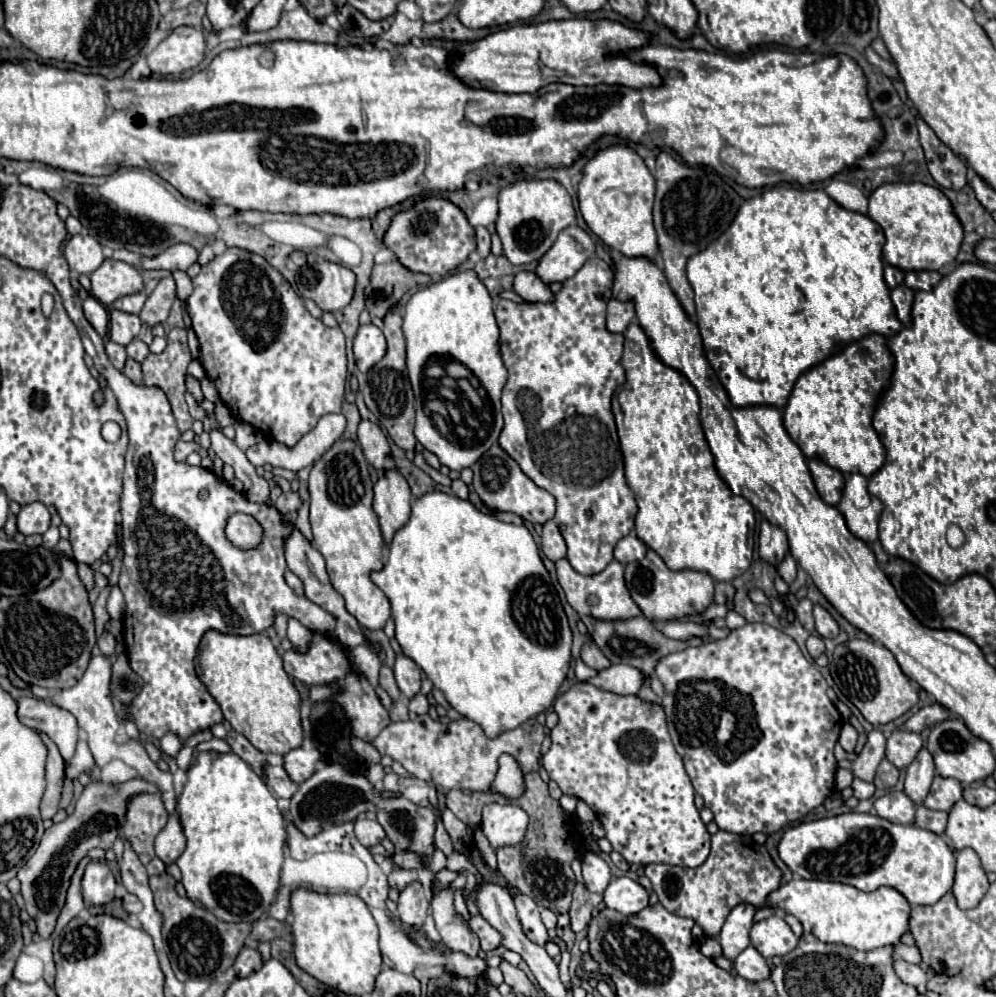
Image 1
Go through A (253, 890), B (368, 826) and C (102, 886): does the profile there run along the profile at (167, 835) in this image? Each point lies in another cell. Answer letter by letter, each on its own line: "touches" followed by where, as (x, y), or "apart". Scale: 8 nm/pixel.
A: touches (183, 833)
B: apart
C: apart

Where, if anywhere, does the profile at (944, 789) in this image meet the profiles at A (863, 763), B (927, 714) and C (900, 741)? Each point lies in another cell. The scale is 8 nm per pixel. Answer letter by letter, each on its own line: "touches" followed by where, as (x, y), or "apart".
A: apart
B: apart
C: apart

